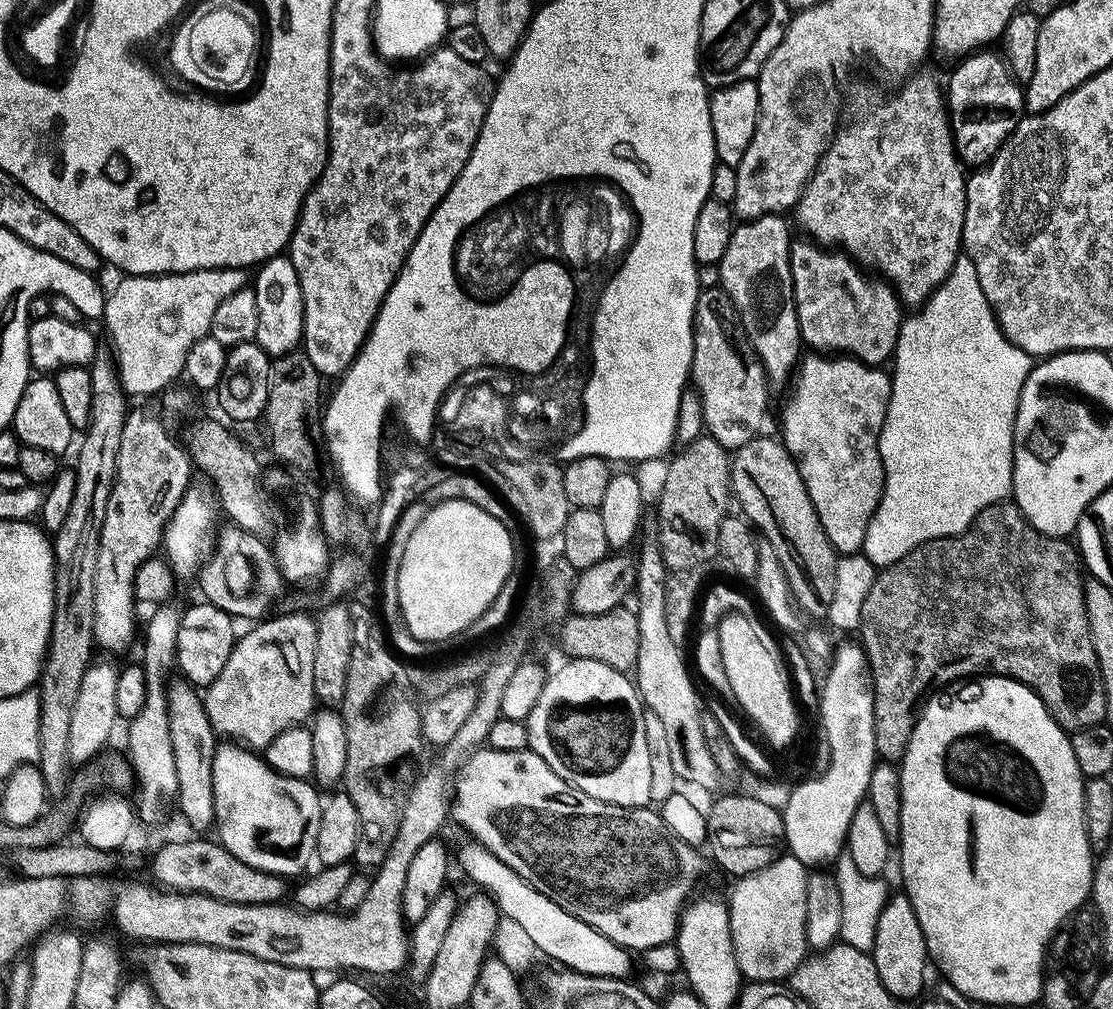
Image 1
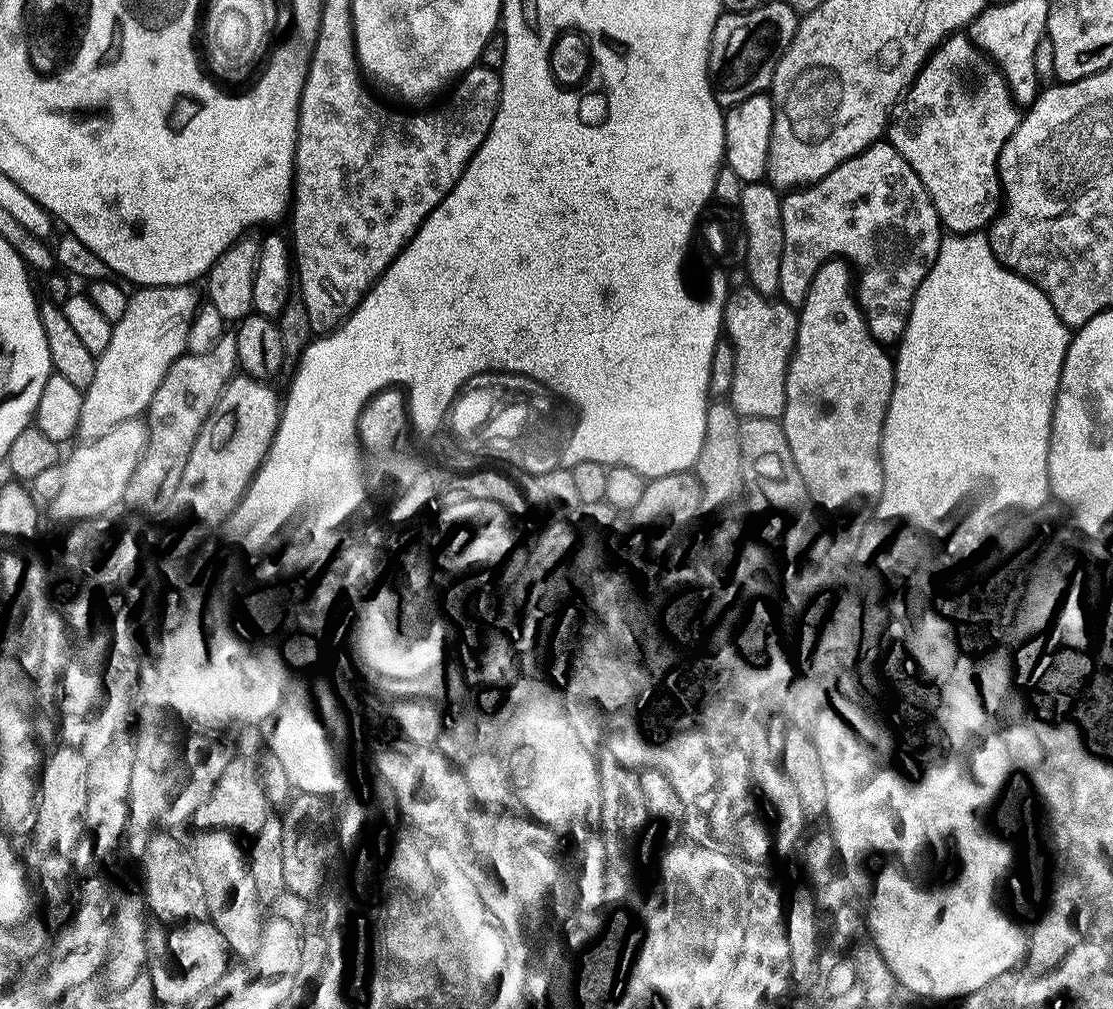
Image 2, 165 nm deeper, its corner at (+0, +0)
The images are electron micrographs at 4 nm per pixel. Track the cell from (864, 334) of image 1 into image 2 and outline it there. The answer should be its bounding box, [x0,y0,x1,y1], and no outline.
[779,139,942,342]

